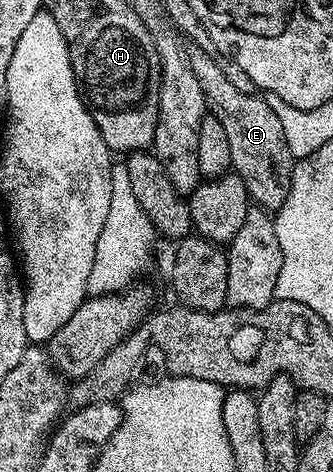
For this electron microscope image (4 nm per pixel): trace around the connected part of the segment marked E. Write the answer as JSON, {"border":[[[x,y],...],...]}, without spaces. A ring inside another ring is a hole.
{"border":[[[192,46],[187,51],[187,60],[193,69],[193,77],[197,77],[201,85],[201,93],[207,98],[209,113],[217,117],[217,121],[221,121],[225,134],[229,136],[229,153],[234,174],[245,181],[247,194],[264,211],[279,211],[289,193],[293,158],[276,114],[269,109],[263,97],[241,93],[241,89],[236,89],[226,79],[225,73],[221,73],[219,59],[210,52]]]}

